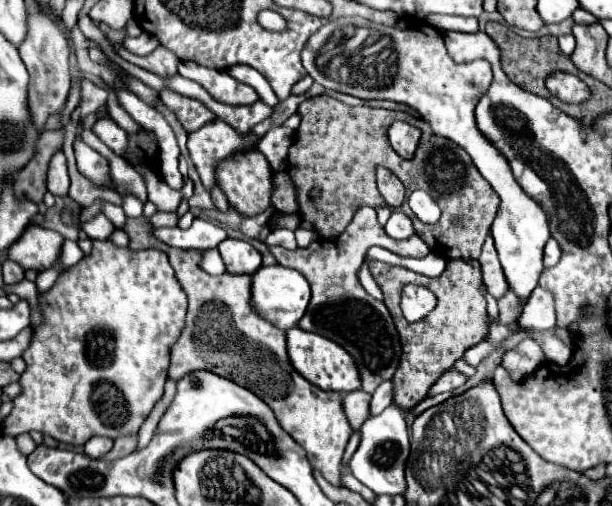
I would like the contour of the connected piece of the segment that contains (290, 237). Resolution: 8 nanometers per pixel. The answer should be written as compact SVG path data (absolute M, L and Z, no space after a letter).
M285 228L273 230L273 232L267 236L267 244L279 244L279 246L285 246L285 248L297 248L295 234L293 234L291 230L285 230Z

